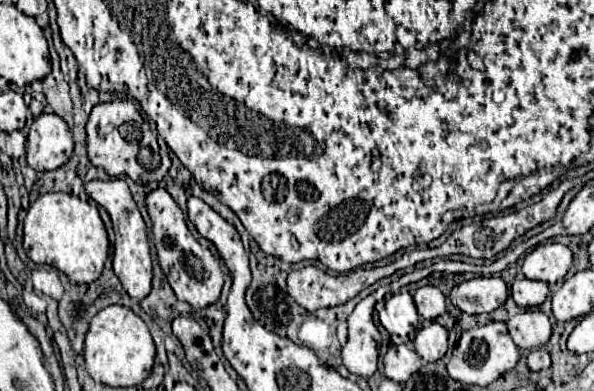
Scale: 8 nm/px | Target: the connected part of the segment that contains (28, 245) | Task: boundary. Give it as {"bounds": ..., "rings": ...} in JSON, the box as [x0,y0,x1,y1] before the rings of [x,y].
{"bounds":[23,193,109,283],"rings":[[[45,193],[27,211],[23,249],[37,265],[51,265],[73,283],[93,283],[109,255],[109,239],[95,205],[69,193]]]}

